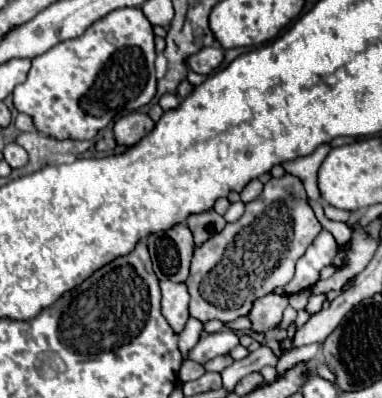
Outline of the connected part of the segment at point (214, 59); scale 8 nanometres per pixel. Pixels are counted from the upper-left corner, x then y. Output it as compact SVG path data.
M209 46L209 48L203 48L201 52L193 54L191 60L189 60L189 68L193 72L199 72L199 74L211 74L213 70L217 70L223 62L223 48L217 48L217 46Z

